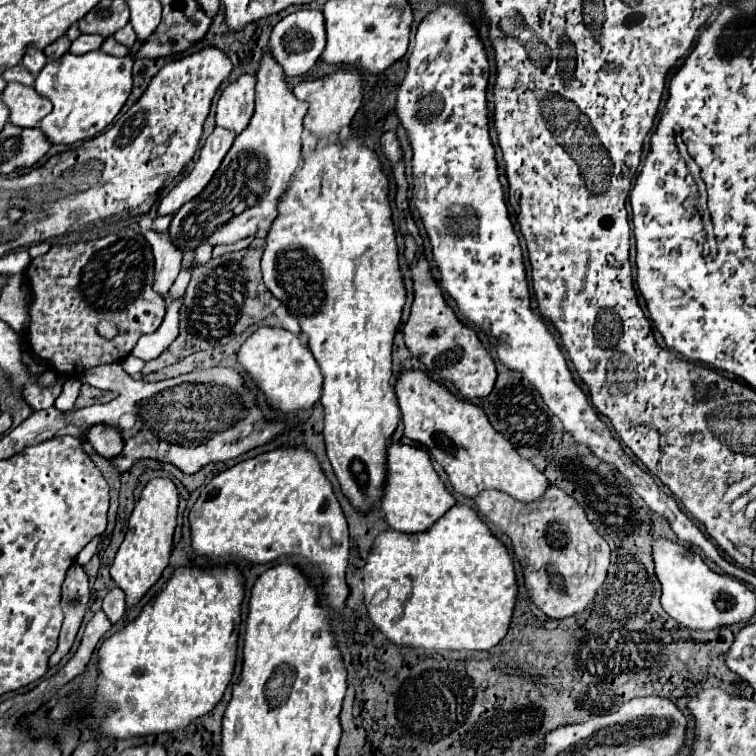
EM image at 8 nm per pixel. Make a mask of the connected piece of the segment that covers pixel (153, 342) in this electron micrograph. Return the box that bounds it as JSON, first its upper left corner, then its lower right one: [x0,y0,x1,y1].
[131,299,181,361]

